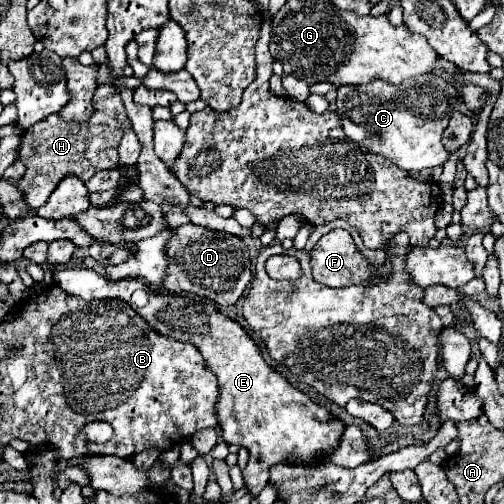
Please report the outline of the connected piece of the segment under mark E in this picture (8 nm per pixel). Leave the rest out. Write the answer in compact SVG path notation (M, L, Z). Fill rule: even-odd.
M88 268L58 270L54 274L54 282L64 292L68 292L72 296L80 296L84 300L94 300L94 298L120 298L120 300L126 300L150 324L152 330L160 332L162 336L170 336L174 340L180 340L180 342L190 342L200 350L206 364L210 366L210 370L218 378L220 398L218 398L216 412L218 412L218 420L220 420L220 426L222 426L222 432L224 432L222 438L226 440L226 444L238 444L238 446L244 446L250 452L248 466L242 472L244 482L246 482L250 492L260 492L268 484L268 468L278 464L278 462L286 462L286 456L298 456L304 466L316 466L318 464L318 454L334 452L334 448L338 446L346 426L336 416L332 416L326 408L314 404L306 394L296 390L278 370L270 368L266 364L266 360L262 358L262 352L260 352L258 344L248 336L248 332L236 320L232 320L232 318L224 316L220 310L216 310L212 304L186 300L184 296L174 296L174 294L158 294L158 292L146 290L146 286L140 280L132 280L132 278L122 278L122 280L110 282L104 276L100 276L98 272L88 270ZM136 290L146 290L148 292L148 302L144 306L134 304L132 294Z

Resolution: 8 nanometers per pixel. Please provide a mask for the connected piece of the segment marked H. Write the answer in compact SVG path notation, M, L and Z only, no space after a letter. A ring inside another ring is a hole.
M100 84L94 92L92 104L94 114L86 122L62 122L58 114L54 114L24 132L20 144L20 160L26 166L26 174L16 180L16 188L22 192L22 200L26 200L28 208L40 208L54 192L58 182L68 174L76 174L80 180L88 180L100 170L118 168L116 148L122 140L122 134L132 128L120 94L116 88Z

